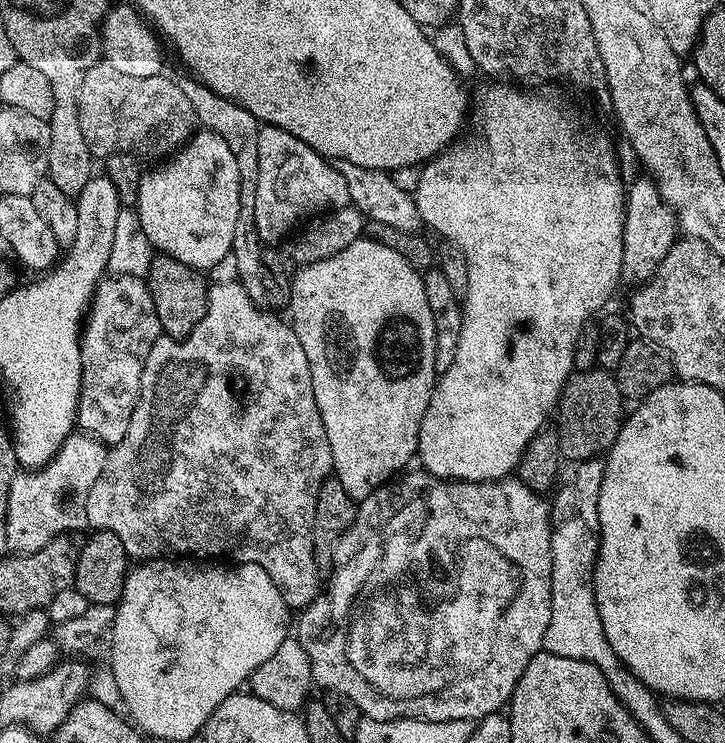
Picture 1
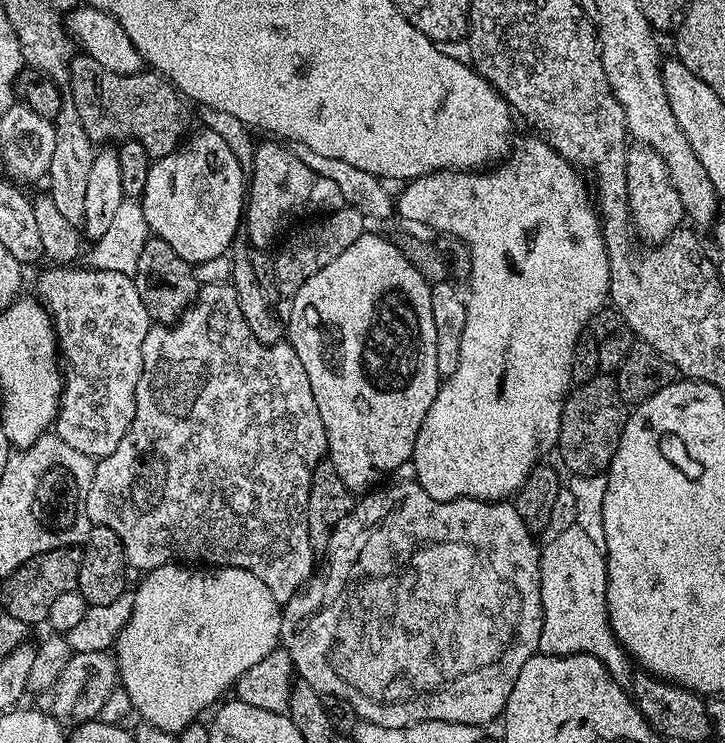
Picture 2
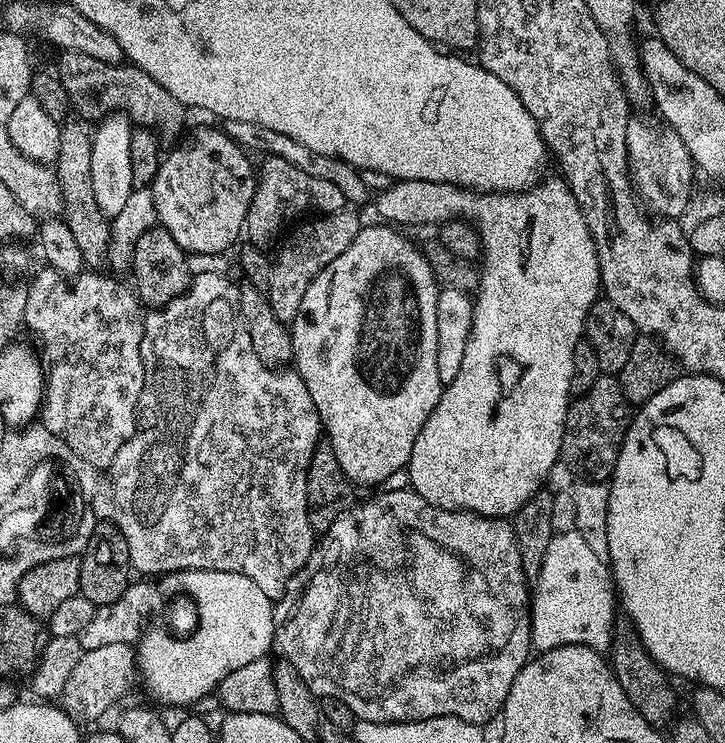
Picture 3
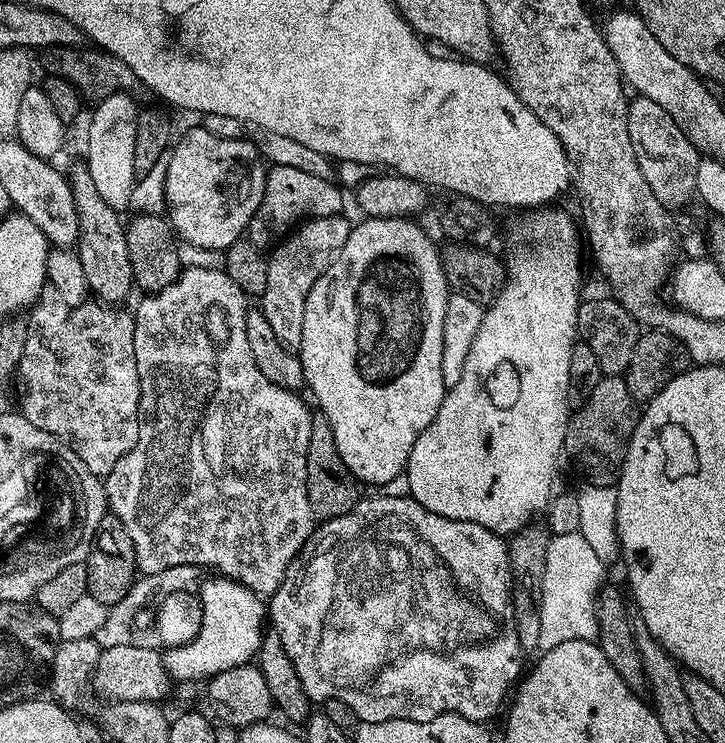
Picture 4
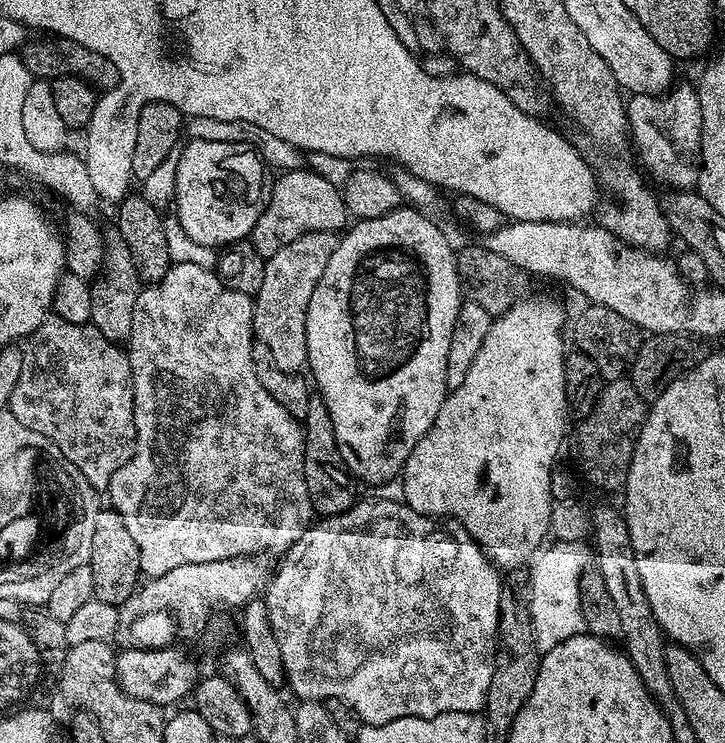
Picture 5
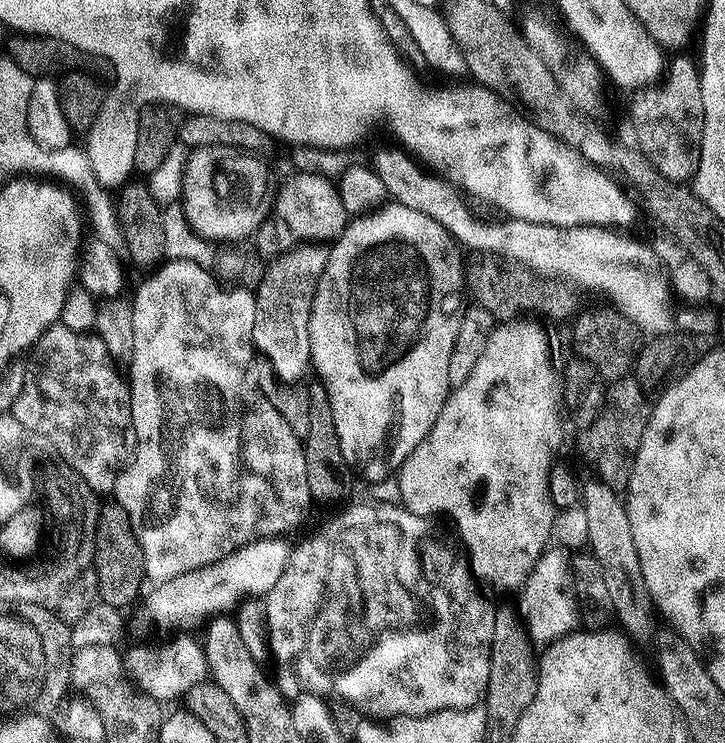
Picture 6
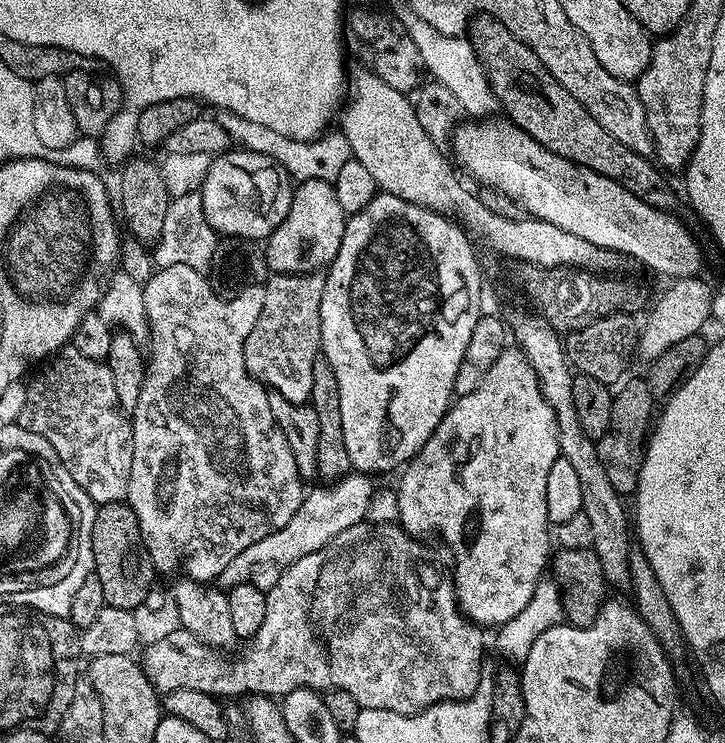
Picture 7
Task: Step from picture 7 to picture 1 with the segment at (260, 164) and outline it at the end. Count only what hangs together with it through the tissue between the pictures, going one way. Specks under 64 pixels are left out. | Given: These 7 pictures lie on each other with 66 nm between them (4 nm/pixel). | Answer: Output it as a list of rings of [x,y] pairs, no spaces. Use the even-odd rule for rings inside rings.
[[[200,130],[192,139],[157,168],[152,168],[140,177],[140,189],[134,209],[140,216],[146,238],[157,253],[178,258],[186,266],[209,270],[228,252],[232,251],[234,226],[238,223],[238,165],[234,154],[226,147],[226,142],[214,132]]]

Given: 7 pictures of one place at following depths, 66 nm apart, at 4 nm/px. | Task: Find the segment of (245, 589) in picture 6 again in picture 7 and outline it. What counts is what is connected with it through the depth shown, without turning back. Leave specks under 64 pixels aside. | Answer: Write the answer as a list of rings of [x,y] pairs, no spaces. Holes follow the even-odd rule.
[[[349,474],[343,476],[341,480],[333,480],[327,486],[320,486],[324,488],[316,488],[307,493],[304,497],[304,501],[302,502],[302,506],[298,506],[298,510],[294,514],[294,518],[290,518],[290,522],[286,522],[286,526],[282,526],[276,532],[271,532],[266,538],[262,538],[258,542],[254,542],[254,546],[246,546],[246,550],[242,550],[242,554],[238,554],[238,558],[234,558],[228,566],[224,570],[222,570],[218,577],[219,587],[227,590],[232,588],[236,584],[249,584],[250,586],[254,586],[255,588],[263,588],[265,590],[272,588],[278,582],[278,578],[282,578],[282,574],[285,570],[287,570],[290,566],[294,566],[294,562],[298,562],[298,558],[306,558],[306,554],[314,554],[314,550],[322,550],[326,547],[329,542],[331,542],[334,538],[338,538],[338,534],[342,534],[342,530],[348,530],[350,526],[354,526],[355,524],[361,523],[369,515],[369,506],[371,502],[371,498],[374,493],[374,485],[372,486],[373,477],[368,474]]]

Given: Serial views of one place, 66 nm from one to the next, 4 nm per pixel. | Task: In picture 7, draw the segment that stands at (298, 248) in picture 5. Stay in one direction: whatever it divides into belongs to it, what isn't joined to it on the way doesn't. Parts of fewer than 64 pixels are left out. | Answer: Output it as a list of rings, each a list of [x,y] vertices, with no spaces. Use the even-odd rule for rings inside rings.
[[[273,273],[264,284],[265,299],[254,329],[243,346],[248,373],[295,404],[307,403],[313,390],[313,364],[320,356],[321,298],[324,276]]]

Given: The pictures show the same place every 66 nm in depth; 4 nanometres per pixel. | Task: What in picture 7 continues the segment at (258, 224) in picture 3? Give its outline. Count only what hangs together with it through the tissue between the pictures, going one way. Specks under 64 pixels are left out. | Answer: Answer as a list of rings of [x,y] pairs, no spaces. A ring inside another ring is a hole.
[[[301,180],[295,185],[286,218],[263,245],[269,273],[305,273],[327,269],[342,246],[346,213],[338,203],[335,183]]]

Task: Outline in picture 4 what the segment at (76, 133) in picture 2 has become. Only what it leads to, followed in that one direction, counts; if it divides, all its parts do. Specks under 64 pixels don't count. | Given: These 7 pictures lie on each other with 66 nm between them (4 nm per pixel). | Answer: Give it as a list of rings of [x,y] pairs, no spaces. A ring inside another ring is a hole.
[[[80,162],[72,169],[67,169],[67,180],[70,190],[73,192],[74,206],[77,207],[78,226],[80,235],[78,239],[78,255],[82,262],[82,271],[86,274],[88,291],[99,303],[105,306],[120,306],[131,292],[134,292],[132,267],[130,266],[130,254],[126,250],[126,228],[120,224],[121,213],[115,208],[106,206],[106,201],[98,194],[94,187],[94,178],[90,178],[90,170],[87,163]]]

